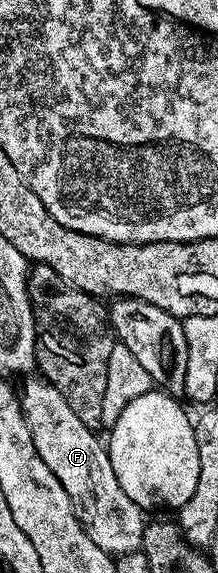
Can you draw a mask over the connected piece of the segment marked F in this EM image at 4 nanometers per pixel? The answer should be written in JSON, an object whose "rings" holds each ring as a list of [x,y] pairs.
{"rings":[[[40,377],[27,381],[20,402],[30,439],[45,465],[64,485],[69,503],[88,537],[111,557],[135,554],[142,547],[144,512],[120,489],[120,481],[116,481],[116,473],[112,473],[107,444],[94,436],[97,435],[95,428],[84,425],[63,395]]]}

